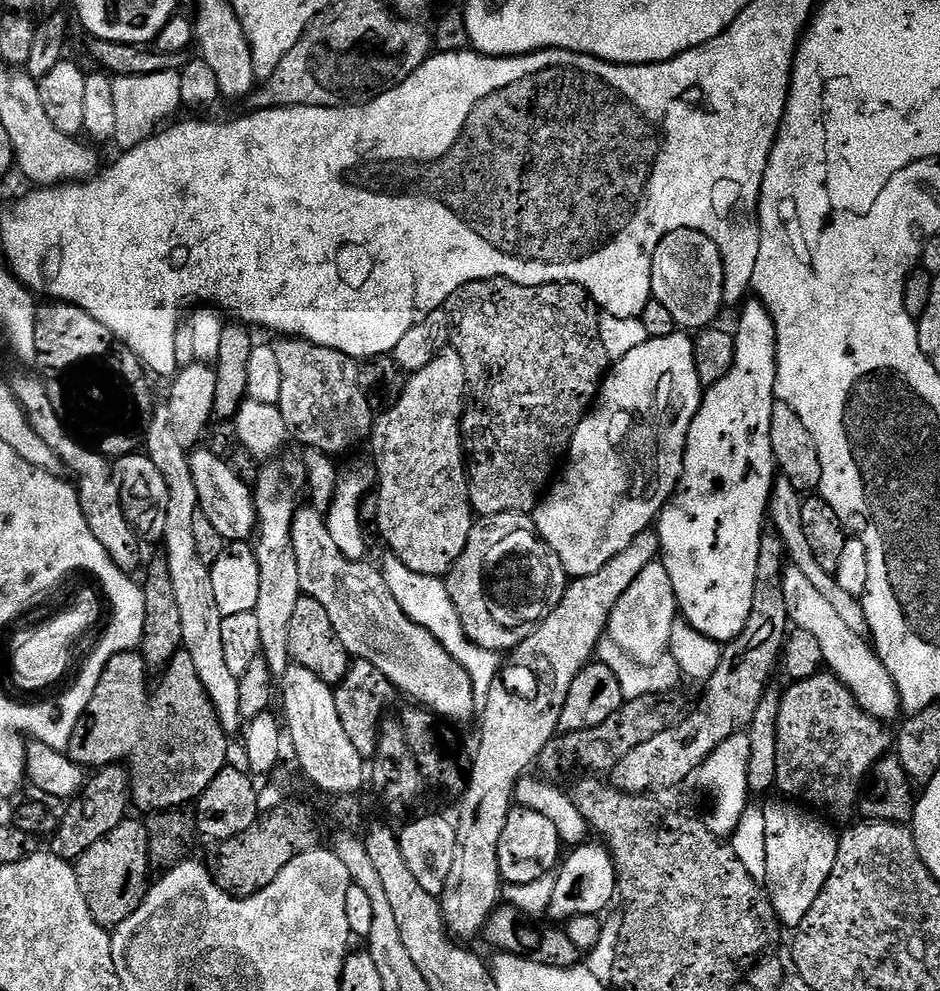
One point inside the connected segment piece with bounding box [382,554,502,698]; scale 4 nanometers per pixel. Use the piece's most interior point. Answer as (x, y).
(425, 599)

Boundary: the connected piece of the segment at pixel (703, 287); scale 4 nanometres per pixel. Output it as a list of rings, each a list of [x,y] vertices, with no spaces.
[[[673,228],[658,242],[652,263],[652,299],[662,302],[677,326],[684,330],[703,330],[717,323],[716,315],[724,304],[724,263],[718,246],[706,234],[689,228]]]

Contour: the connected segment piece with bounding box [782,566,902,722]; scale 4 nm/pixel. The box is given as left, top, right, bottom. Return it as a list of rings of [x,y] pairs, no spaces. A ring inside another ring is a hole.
[[[785,567],[782,594],[786,598],[789,621],[797,628],[810,630],[810,634],[818,638],[818,646],[822,646],[822,658],[827,671],[838,677],[851,690],[858,706],[862,706],[862,710],[866,710],[866,714],[870,714],[876,720],[885,722],[891,722],[896,715],[901,715],[898,686],[890,670],[886,670],[886,666],[877,656],[875,647],[865,637],[849,630],[846,621],[835,612],[834,606],[830,606],[829,600],[807,580],[802,570]]]

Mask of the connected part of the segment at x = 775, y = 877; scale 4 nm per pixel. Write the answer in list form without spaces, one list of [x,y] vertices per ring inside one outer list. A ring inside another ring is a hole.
[[[796,802],[767,805],[766,818],[766,895],[772,901],[777,921],[788,930],[794,930],[810,914],[814,898],[822,894],[830,870],[834,870],[834,858],[838,858],[840,836],[828,824],[819,820],[815,811]]]

